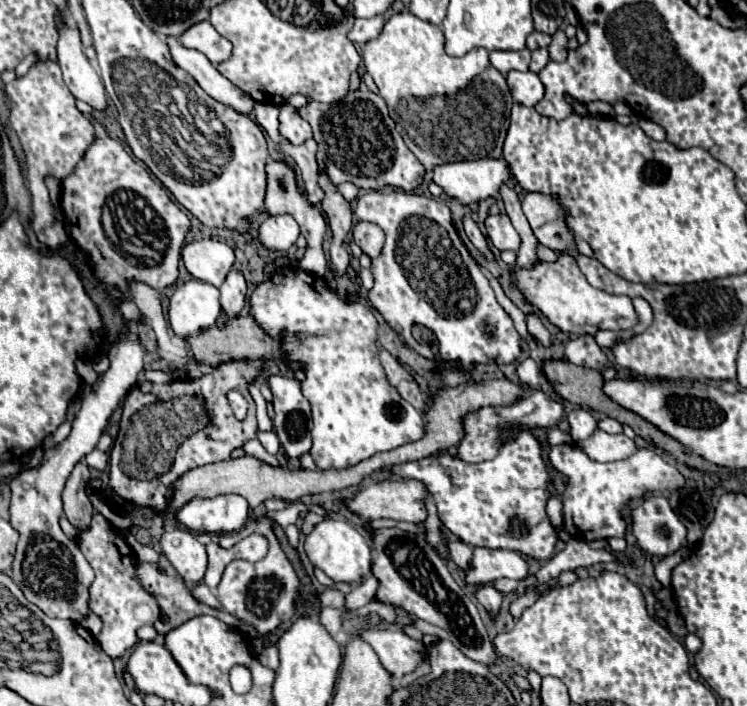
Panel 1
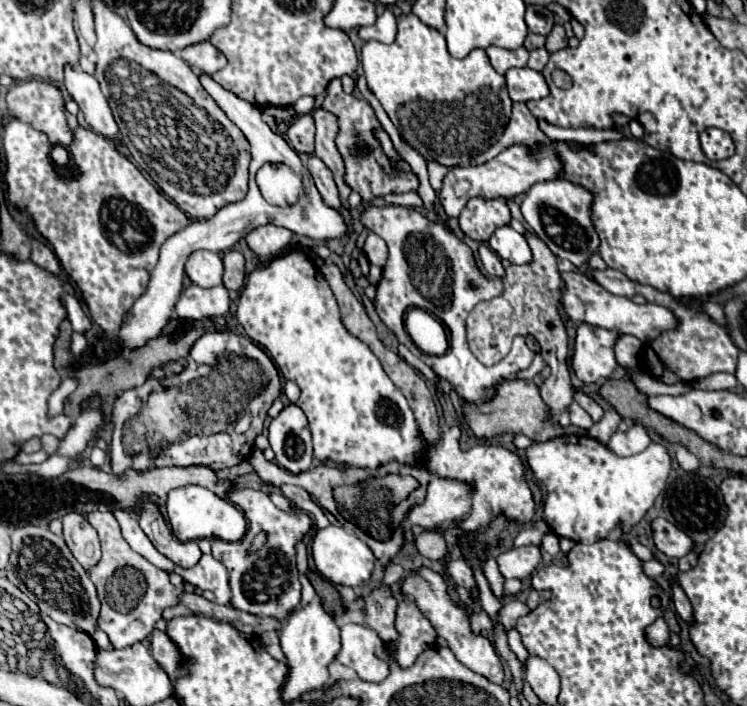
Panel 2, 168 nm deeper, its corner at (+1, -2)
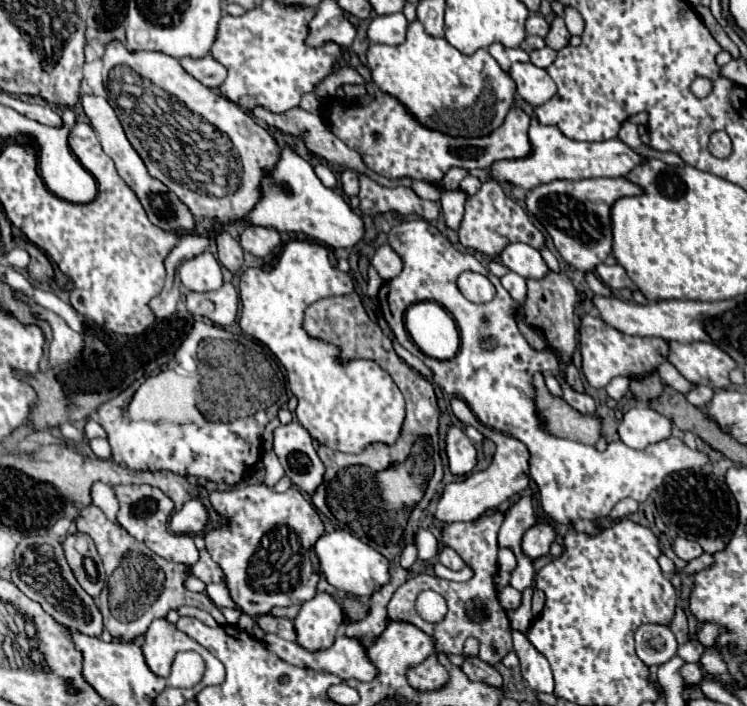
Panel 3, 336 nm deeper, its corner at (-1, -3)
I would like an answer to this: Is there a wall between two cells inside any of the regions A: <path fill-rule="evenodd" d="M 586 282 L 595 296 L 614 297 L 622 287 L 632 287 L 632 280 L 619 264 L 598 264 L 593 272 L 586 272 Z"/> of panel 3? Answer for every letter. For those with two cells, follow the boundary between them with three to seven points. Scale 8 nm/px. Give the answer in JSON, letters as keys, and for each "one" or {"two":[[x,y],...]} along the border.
{"A":{"two":[[594,271],[604,283],[616,293]]}}

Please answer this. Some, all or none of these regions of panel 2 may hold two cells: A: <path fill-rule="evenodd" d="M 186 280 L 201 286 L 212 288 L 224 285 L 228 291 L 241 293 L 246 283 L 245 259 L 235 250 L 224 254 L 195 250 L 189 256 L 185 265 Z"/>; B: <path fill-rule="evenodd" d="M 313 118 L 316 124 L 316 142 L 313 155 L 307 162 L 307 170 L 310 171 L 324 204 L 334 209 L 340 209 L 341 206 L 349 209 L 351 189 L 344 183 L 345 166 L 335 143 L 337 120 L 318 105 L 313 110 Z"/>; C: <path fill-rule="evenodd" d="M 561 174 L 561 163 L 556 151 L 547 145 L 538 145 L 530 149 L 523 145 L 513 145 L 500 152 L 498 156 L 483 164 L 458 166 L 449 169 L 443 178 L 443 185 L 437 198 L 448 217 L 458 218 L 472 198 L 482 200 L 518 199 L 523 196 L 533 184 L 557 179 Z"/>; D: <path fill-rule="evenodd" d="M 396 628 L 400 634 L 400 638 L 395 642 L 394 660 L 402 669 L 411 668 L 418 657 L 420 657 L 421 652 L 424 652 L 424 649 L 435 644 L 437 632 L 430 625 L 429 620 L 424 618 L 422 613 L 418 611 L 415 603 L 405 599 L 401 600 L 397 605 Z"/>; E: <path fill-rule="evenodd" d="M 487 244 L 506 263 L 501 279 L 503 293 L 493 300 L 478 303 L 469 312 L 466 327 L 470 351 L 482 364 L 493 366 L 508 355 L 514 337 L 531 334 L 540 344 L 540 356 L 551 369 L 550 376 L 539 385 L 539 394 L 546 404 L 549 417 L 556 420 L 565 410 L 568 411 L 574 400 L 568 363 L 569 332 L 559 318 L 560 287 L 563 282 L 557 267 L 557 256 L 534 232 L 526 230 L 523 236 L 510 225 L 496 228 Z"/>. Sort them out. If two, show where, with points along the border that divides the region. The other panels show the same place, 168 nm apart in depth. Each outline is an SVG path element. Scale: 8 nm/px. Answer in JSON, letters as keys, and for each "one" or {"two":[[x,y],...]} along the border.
{"A":{"two":[[222,254],[223,269],[223,284]]},"B":{"two":[[312,156],[316,156],[331,172],[341,205]]},"C":"one","D":"one","E":{"two":[[524,235],[525,242],[531,252],[531,257],[525,263],[509,262],[506,264]]}}

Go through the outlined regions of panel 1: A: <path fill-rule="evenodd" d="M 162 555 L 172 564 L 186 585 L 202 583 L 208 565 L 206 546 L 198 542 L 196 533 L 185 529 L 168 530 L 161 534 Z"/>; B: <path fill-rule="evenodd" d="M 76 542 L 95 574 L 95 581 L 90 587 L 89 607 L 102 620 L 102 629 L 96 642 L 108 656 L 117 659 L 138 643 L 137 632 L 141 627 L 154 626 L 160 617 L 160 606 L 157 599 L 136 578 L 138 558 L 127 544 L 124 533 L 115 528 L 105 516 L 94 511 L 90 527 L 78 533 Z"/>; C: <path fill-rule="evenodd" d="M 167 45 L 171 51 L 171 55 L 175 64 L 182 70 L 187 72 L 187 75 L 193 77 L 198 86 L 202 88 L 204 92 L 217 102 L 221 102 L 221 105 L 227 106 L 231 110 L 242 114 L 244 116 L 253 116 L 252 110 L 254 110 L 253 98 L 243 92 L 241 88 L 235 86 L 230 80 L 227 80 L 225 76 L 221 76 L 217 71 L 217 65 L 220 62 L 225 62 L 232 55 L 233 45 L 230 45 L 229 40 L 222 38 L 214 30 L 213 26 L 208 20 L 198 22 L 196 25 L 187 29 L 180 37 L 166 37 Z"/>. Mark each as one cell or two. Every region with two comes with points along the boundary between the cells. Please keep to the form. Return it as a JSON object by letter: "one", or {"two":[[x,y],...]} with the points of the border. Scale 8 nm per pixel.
{"A":"one","B":"one","C":{"two":[[178,38],[186,47],[200,51],[216,67]]}}

